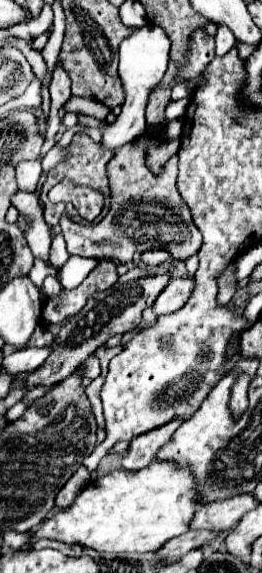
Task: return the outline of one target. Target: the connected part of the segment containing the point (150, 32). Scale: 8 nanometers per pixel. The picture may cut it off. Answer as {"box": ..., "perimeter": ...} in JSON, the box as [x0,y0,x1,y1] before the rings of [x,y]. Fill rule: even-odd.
{"box":[99,25,171,153],"perimeter":[[[143,25],[133,35],[123,39],[119,47],[119,77],[125,87],[125,103],[121,113],[115,117],[115,121],[107,121],[107,119],[99,121],[99,129],[103,135],[101,147],[105,147],[107,151],[117,153],[123,145],[131,143],[147,129],[147,121],[145,121],[147,97],[149,97],[149,91],[163,79],[167,71],[169,49],[171,49],[169,37],[161,27],[153,27],[153,25]]]}

